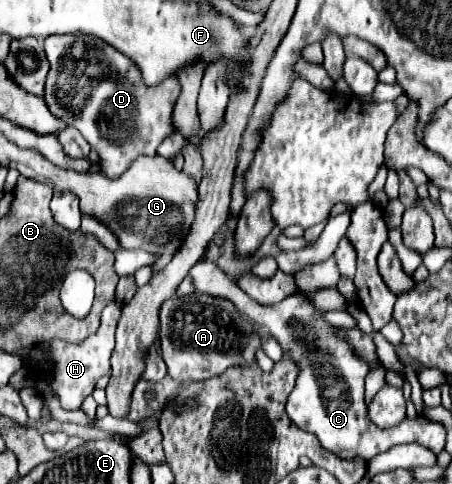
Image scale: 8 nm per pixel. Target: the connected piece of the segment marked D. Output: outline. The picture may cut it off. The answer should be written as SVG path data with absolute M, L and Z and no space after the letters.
M51 35L43 49L49 59L45 103L57 119L73 125L99 153L105 175L119 177L139 155L155 155L161 141L175 133L171 111L179 97L177 77L159 87L143 87L139 69L125 55L93 37Z

